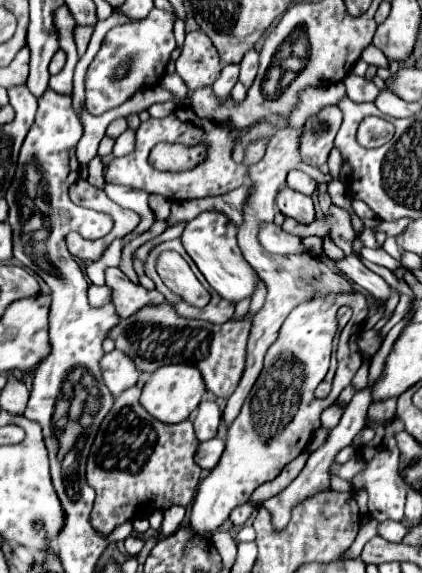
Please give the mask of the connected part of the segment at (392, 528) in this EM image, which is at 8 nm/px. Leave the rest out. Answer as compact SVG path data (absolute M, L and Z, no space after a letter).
M382 521L378 525L378 537L386 539L386 541L394 541L394 543L400 543L402 537L406 535L406 527L398 521Z

